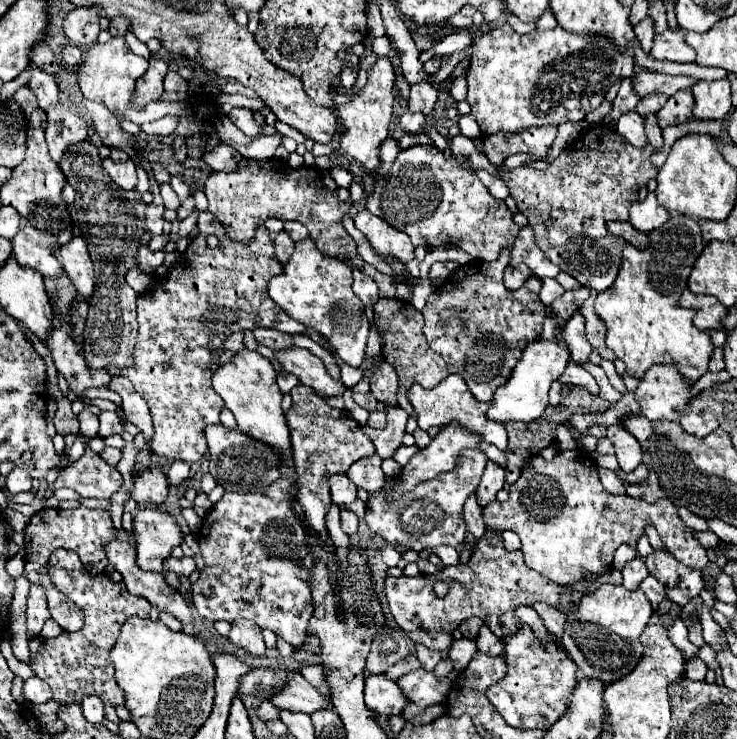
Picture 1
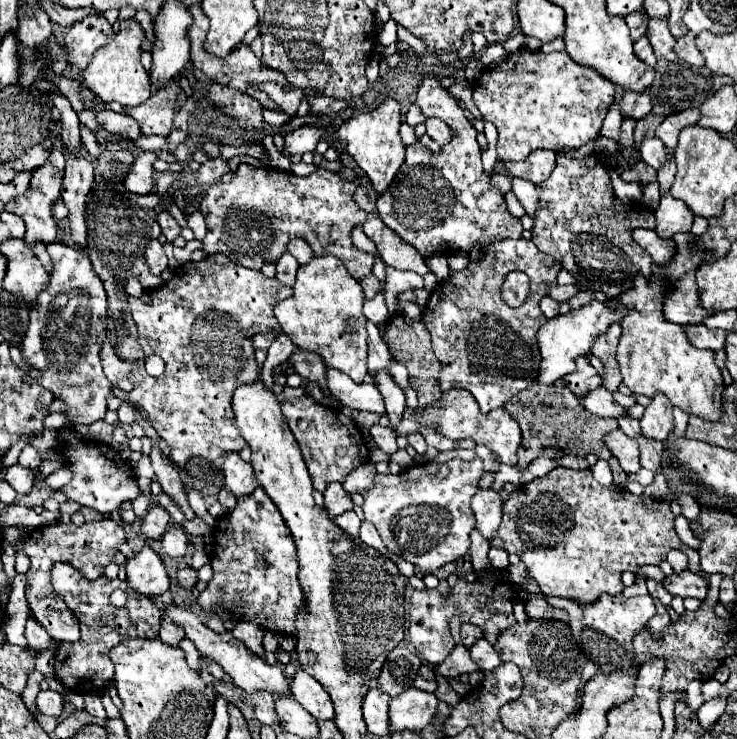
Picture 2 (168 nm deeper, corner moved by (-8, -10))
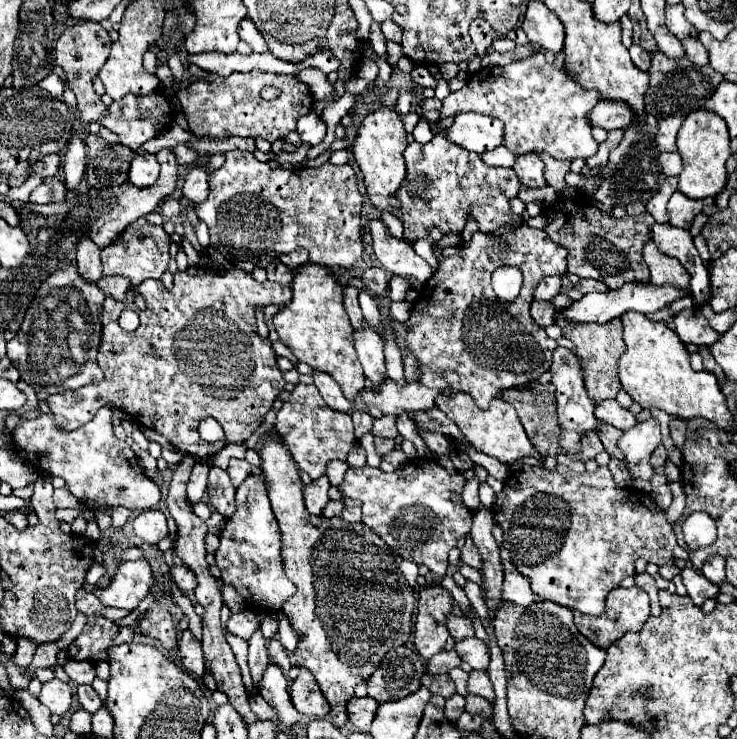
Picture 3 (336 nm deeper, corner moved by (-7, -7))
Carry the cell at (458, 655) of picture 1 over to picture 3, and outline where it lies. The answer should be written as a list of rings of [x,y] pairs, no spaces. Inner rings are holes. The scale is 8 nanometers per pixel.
[[[447,650],[447,652],[439,652],[435,654],[429,662],[427,662],[427,672],[431,674],[445,674],[451,668],[459,668],[461,666],[461,658],[457,656],[455,650]]]

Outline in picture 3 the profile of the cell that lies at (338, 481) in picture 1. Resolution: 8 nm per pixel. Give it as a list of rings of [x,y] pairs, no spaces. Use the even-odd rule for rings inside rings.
[[[321,476],[319,480],[315,480],[313,484],[309,484],[309,486],[305,486],[305,508],[311,512],[311,514],[321,514],[323,512],[323,508],[327,506],[327,502],[329,502],[329,488],[331,488],[331,484],[329,484],[329,480],[327,480],[327,476]]]

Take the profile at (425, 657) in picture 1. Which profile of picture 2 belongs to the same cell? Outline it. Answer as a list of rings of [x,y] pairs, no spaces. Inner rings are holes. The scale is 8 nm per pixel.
[[[436,677],[436,681],[438,681],[438,689],[436,689],[436,697],[440,699],[440,701],[444,701],[444,703],[448,703],[450,707],[454,707],[458,701],[460,701],[460,695],[458,693],[454,693],[452,691],[452,687],[450,687],[450,683],[444,679],[444,677]]]

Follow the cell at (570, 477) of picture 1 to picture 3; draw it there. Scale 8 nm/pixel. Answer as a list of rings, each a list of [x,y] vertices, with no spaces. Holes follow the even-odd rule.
[[[523,466],[523,470],[513,472],[505,480],[503,490],[497,494],[497,500],[493,504],[493,510],[495,510],[495,520],[497,520],[497,524],[503,530],[503,546],[511,552],[511,562],[517,566],[517,570],[521,574],[529,576],[531,590],[539,598],[543,598],[543,600],[551,600],[551,602],[557,602],[557,604],[567,606],[567,608],[577,608],[583,614],[595,614],[595,616],[599,616],[605,610],[605,596],[613,588],[617,588],[619,582],[625,576],[633,576],[635,574],[635,560],[637,558],[643,558],[645,562],[653,562],[657,566],[665,566],[673,558],[689,560],[689,554],[677,544],[677,538],[675,538],[675,532],[673,532],[673,524],[667,520],[665,510],[661,510],[659,506],[655,506],[655,502],[651,500],[651,496],[645,494],[645,492],[635,492],[633,488],[617,488],[617,484],[613,482],[613,476],[611,476],[611,472],[609,472],[607,466],[597,468],[595,472],[583,472],[583,474],[577,474],[571,468],[567,468],[567,466],[557,466],[553,470],[547,470],[543,466]]]

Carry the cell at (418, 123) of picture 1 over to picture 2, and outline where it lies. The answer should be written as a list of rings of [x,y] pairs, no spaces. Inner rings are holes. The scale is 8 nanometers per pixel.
[[[426,119],[426,133],[438,143],[438,145],[446,145],[452,139],[452,129],[440,121],[440,119]]]

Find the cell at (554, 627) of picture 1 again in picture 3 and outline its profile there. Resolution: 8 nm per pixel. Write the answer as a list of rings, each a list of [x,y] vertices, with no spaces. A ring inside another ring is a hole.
[[[511,560],[503,562],[503,570],[505,570],[505,582],[503,582],[503,598],[513,602],[513,604],[519,604],[523,608],[527,608],[529,604],[537,602],[539,598],[531,592],[529,588],[529,580],[527,576],[523,576],[515,564],[511,564]]]

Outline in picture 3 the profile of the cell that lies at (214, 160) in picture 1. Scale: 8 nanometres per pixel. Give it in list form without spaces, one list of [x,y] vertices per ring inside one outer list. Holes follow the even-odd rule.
[[[191,168],[191,172],[185,176],[183,184],[183,196],[191,200],[191,204],[203,202],[207,196],[205,192],[209,190],[209,174],[203,168]]]

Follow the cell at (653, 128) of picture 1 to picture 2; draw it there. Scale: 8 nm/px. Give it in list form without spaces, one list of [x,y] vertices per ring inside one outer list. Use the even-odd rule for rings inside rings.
[[[670,157],[668,163],[658,171],[658,183],[660,183],[660,193],[666,193],[670,191],[672,183],[674,183],[674,173],[676,173],[676,163],[674,159]]]

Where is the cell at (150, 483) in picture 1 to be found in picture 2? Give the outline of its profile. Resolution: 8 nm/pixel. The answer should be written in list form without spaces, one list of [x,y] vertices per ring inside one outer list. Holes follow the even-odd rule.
[[[154,505],[144,517],[142,517],[142,525],[140,525],[140,533],[148,539],[160,539],[162,533],[166,531],[166,527],[170,525],[170,515],[164,507]]]

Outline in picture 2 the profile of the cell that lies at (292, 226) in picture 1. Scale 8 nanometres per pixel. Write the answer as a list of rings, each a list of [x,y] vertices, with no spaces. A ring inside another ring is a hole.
[[[292,239],[292,243],[288,243],[288,253],[296,257],[298,265],[306,265],[312,259],[312,249],[302,239]]]

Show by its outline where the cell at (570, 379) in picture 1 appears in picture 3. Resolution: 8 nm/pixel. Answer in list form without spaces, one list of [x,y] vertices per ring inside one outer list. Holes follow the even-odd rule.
[[[603,400],[603,404],[597,404],[595,416],[597,416],[599,422],[611,424],[619,430],[629,430],[631,426],[637,424],[635,416],[627,408],[623,408],[617,400]]]

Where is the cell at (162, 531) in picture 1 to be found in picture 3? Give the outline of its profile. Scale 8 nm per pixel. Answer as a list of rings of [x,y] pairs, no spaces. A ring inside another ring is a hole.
[[[145,558],[135,562],[123,562],[105,590],[99,590],[99,600],[105,606],[135,610],[143,598],[155,586],[151,566]]]

